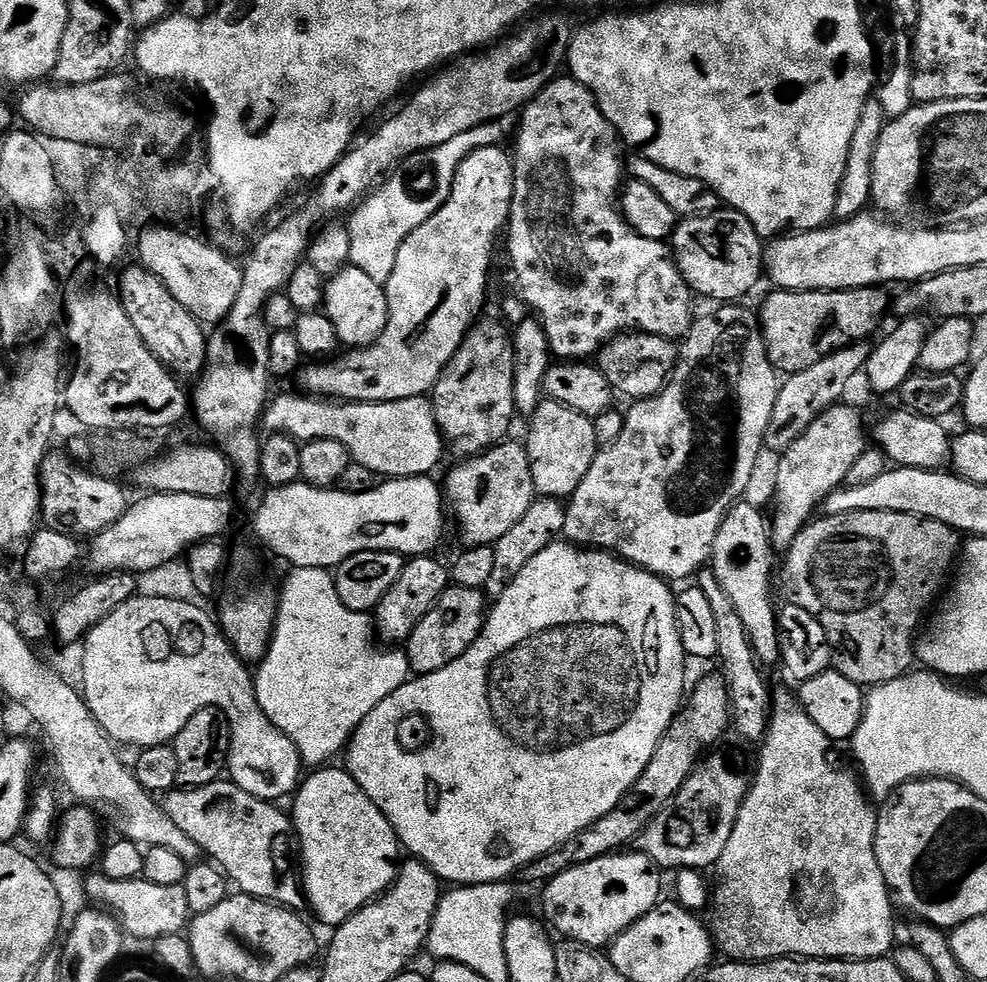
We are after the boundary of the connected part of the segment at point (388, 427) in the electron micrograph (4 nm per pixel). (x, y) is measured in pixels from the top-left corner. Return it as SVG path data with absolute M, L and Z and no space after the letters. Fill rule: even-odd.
M311 394L276 396L269 399L262 417L269 433L281 432L297 442L337 440L346 446L353 461L380 478L426 476L446 456L446 441L436 425L432 401L427 395L394 402L341 402Z

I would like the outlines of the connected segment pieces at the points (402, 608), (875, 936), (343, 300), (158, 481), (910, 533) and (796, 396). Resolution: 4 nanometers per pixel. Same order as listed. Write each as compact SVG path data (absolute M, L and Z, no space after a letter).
M432 554L411 557L405 563L402 574L398 574L398 582L394 582L394 586L386 590L382 602L378 602L374 609L374 627L381 641L392 646L408 641L414 626L418 626L418 622L426 618L426 614L438 602L440 595L449 588L449 569L445 565L443 568L436 558Z
M786 692L773 695L768 730L759 748L760 765L756 768L756 777L754 775L751 777L748 793L744 795L744 801L738 810L738 818L734 822L734 830L730 834L730 842L726 842L726 850L722 850L722 858L714 866L716 884L714 880L714 891L710 896L710 913L712 912L710 931L715 947L719 951L721 948L728 960L745 960L748 964L757 964L760 960L773 960L783 956L809 956L819 960L869 960L888 956L897 943L895 942L897 913L894 911L892 894L886 886L886 878L882 878L882 870L878 866L874 850L877 813L872 812L871 806L868 805L869 797L861 781L857 777L856 781L848 772L839 772L832 765L828 751L834 748L833 741L829 740L826 734L822 734L818 726L814 726L814 722L797 704L795 697Z
M351 266L342 268L325 283L323 311L330 322L334 322L334 330L345 349L369 348L382 330L386 330L388 294L385 285L374 282L363 270Z
M184 444L181 448L172 448L165 456L157 455L147 462L141 463L136 472L136 480L142 487L148 488L149 493L165 492L166 494L198 494L202 498L224 498L229 495L234 481L234 469L228 457L219 447L207 448L204 444Z
M897 512L821 515L805 524L792 547L787 549L784 573L780 576L784 583L783 599L794 606L802 606L802 610L810 610L810 614L822 622L826 638L832 643L835 671L861 686L885 684L908 675L913 667L918 633L930 609L945 591L946 581L961 552L961 533L937 520L923 520L921 516Z
M857 342L846 346L837 352L831 352L823 356L814 366L806 366L806 370L791 373L788 380L779 385L776 401L774 402L774 414L770 414L770 426L764 435L765 449L770 453L779 454L785 452L789 446L797 440L822 413L839 404L845 399L844 387L857 375L861 375L862 369L868 362L870 348L867 343Z

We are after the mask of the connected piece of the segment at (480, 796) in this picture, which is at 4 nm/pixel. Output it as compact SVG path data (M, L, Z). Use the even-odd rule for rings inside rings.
M557 542L546 546L546 550L542 550L542 554L530 558L530 562L526 562L526 566L522 566L522 574L518 574L518 578L514 578L514 582L510 582L510 586L506 586L506 590L501 596L495 597L493 606L487 613L484 629L480 631L480 636L470 646L470 650L466 650L466 654L462 654L462 658L454 658L454 662L450 662L450 666L442 666L442 670L434 670L425 676L416 676L409 679L407 684L403 684L398 690L394 690L394 694L390 694L390 698L386 698L382 702L378 702L378 706L374 710L370 710L370 714L366 714L366 718L352 731L352 739L348 742L346 749L346 757L348 756L348 764L346 770L354 778L354 782L358 782L358 786L362 786L362 790L370 798L370 802L374 802L374 806L378 806L378 810L382 810L384 817L390 822L390 826L396 831L396 837L400 839L403 851L409 857L418 859L423 862L434 875L448 886L479 886L481 884L499 884L507 881L507 876L519 873L528 867L541 856L550 854L558 846L562 846L562 842L566 842L574 834L578 834L606 814L610 810L614 810L620 805L620 799L630 790L630 786L634 786L634 782L638 782L638 778L642 774L642 770L646 770L646 766L650 762L650 758L654 758L654 750L658 746L658 742L663 738L665 730L672 725L672 720L676 713L682 707L682 701L686 696L686 688L684 692L684 660L686 661L686 653L682 646L682 638L680 631L676 625L676 596L671 592L669 585L660 577L655 576L652 572L647 572L644 568L638 568L634 564L629 564L626 560L621 560L619 556L605 552L603 550L581 550L577 545L567 542Z

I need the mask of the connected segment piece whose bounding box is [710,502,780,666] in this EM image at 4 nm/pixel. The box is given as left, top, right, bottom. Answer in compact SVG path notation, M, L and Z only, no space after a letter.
M744 503L733 504L724 515L712 547L710 567L722 590L726 590L730 596L730 602L746 628L757 661L764 666L775 665L780 659L780 639L776 633L778 612L775 607L772 609L772 600L768 597L768 571L772 568L774 555L770 543L770 524L754 505Z

